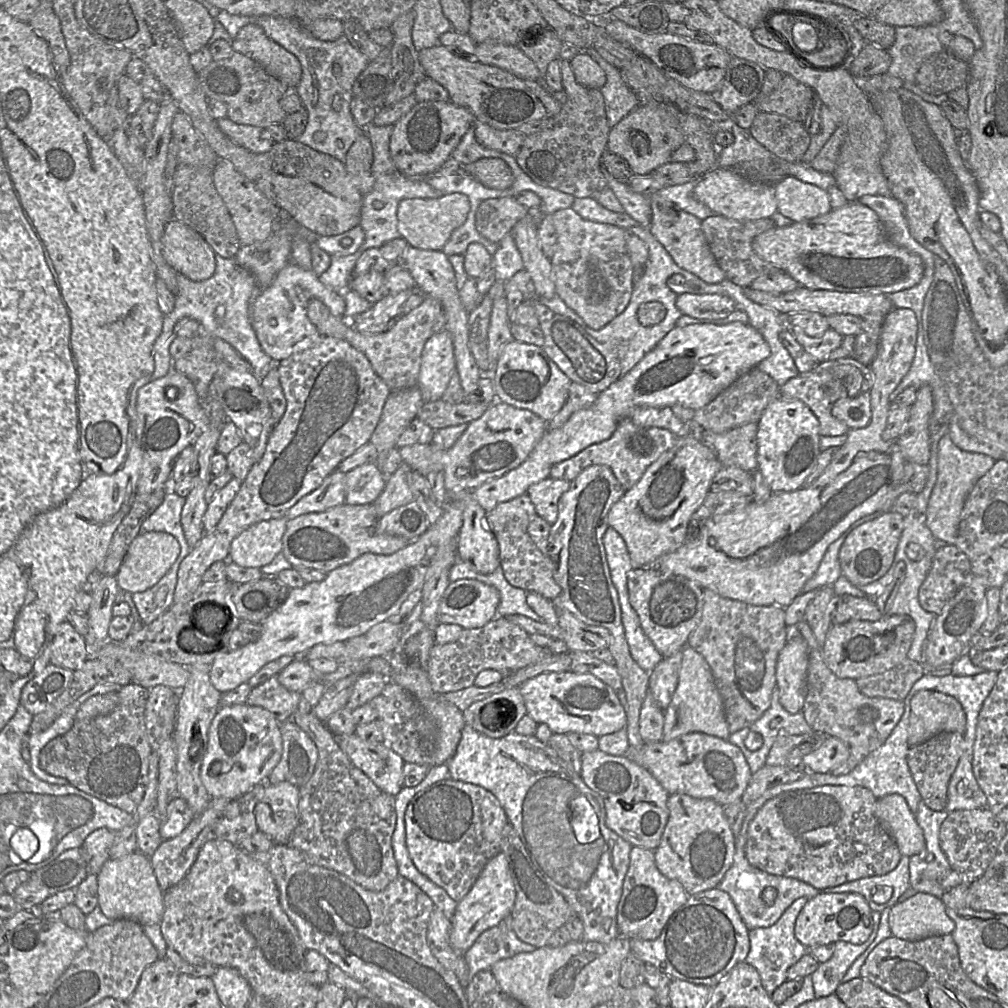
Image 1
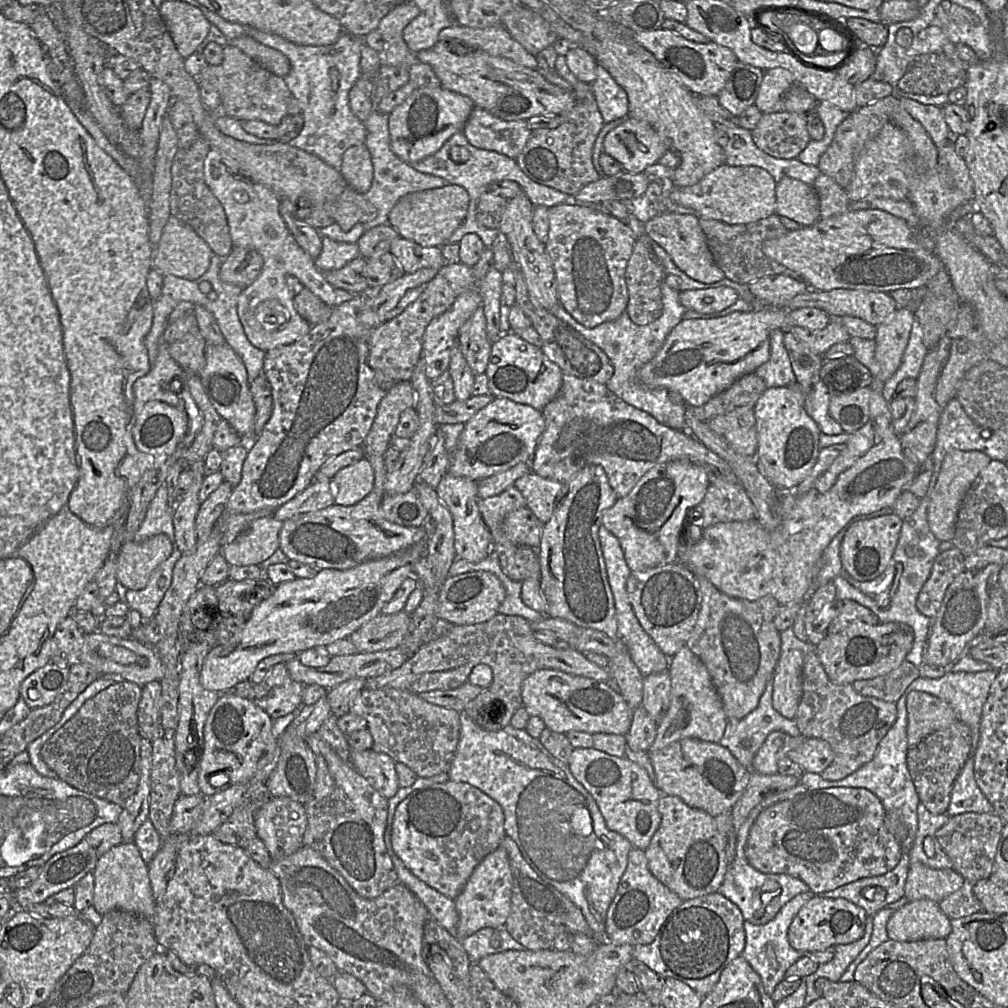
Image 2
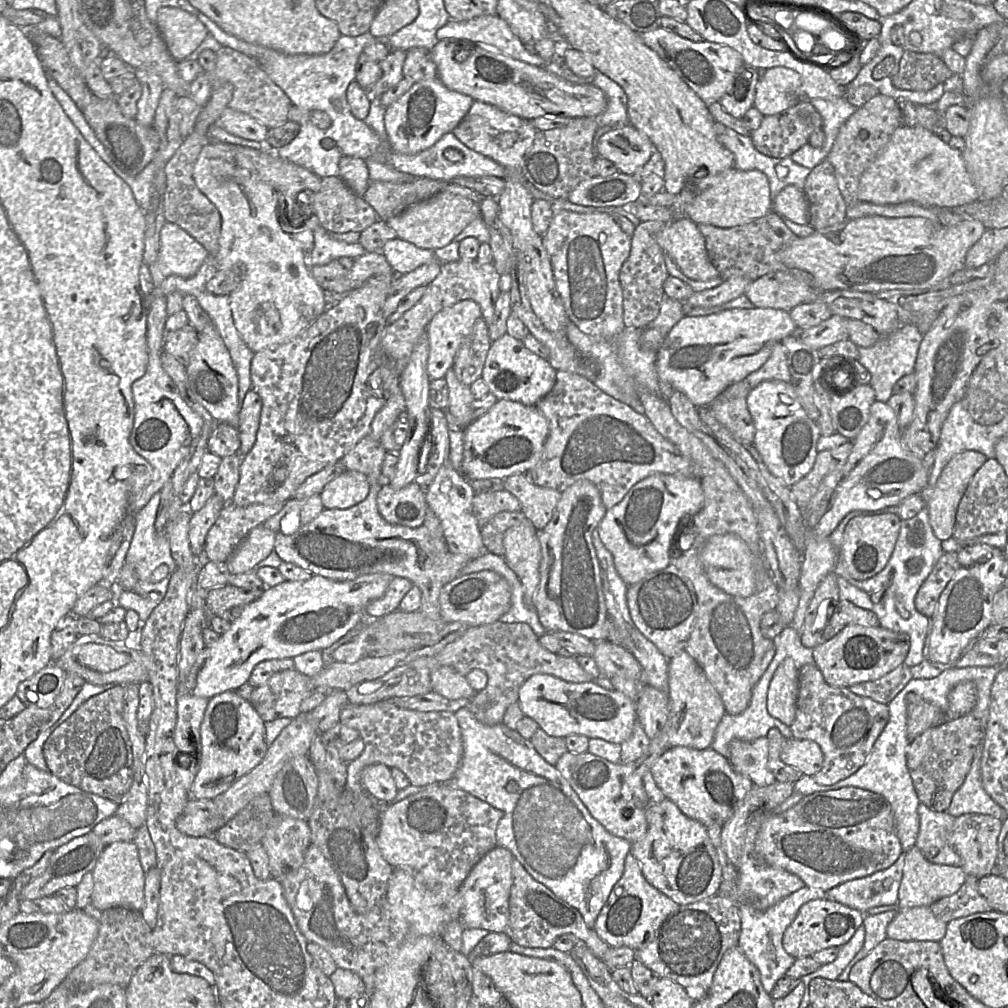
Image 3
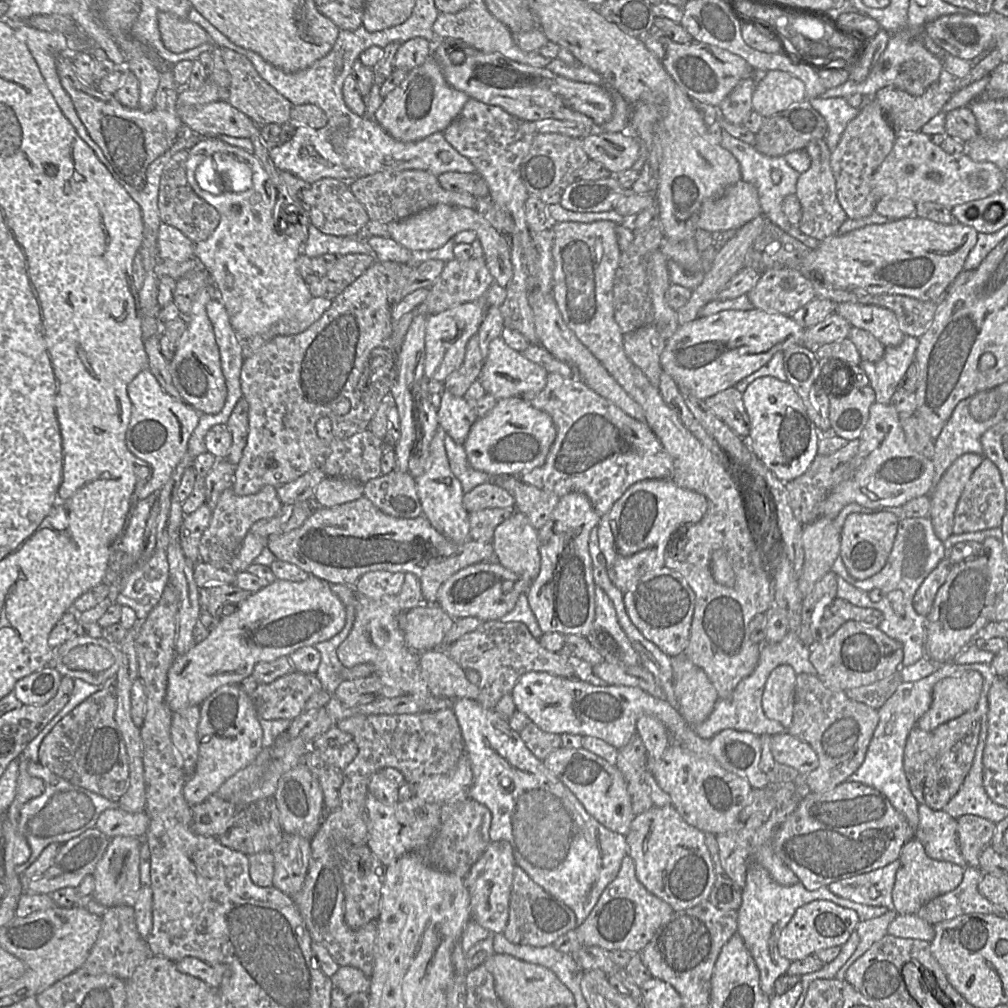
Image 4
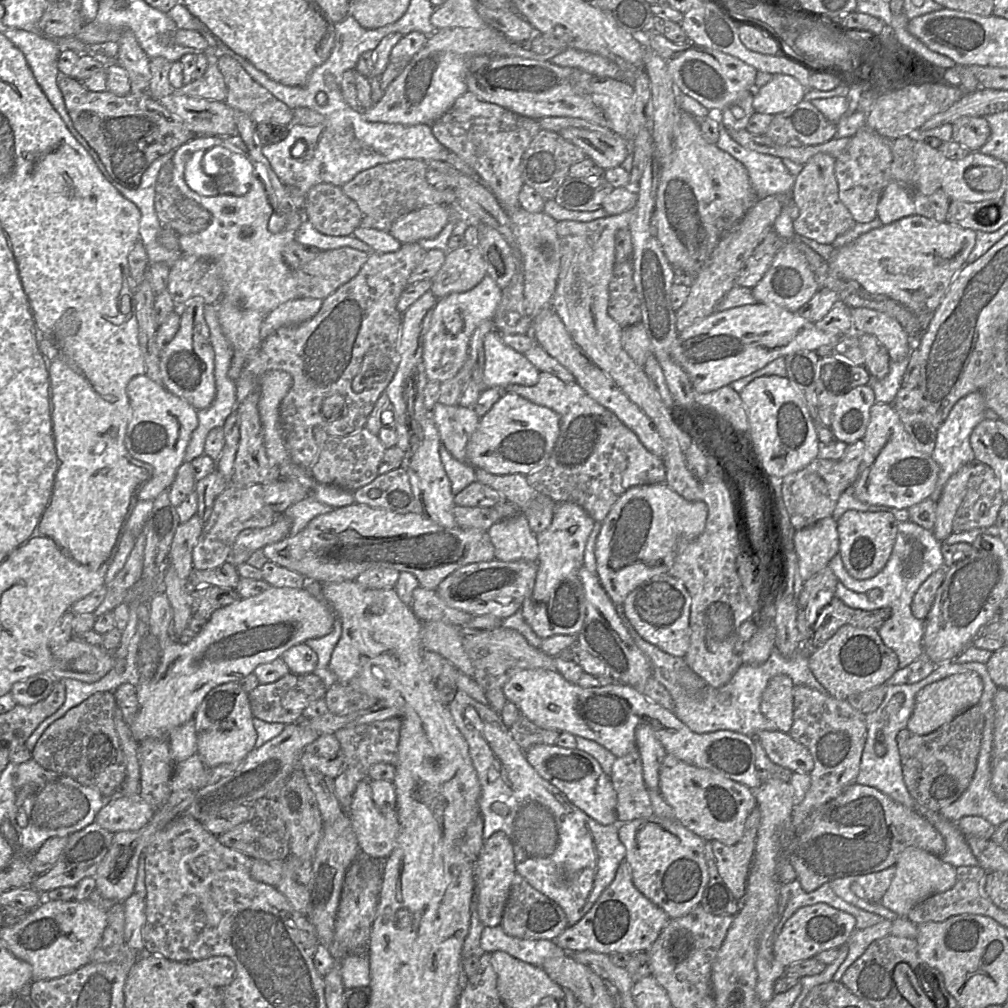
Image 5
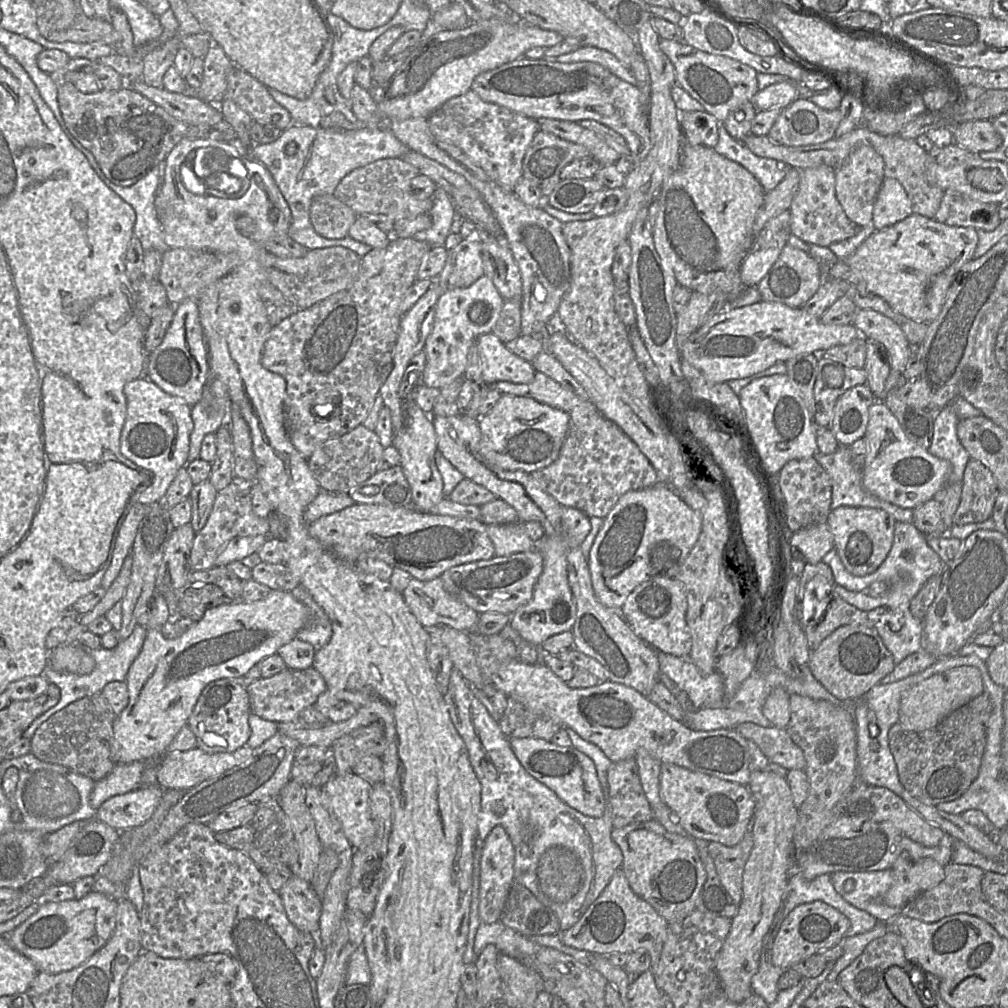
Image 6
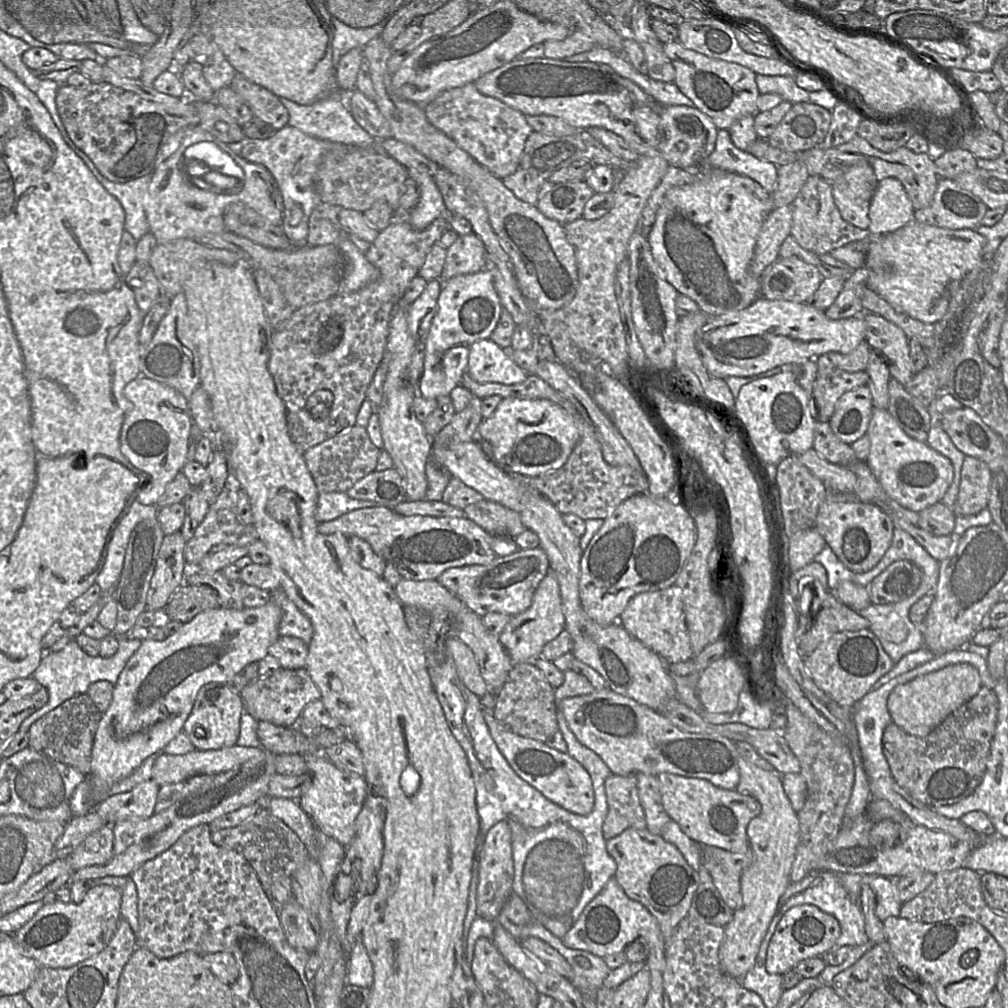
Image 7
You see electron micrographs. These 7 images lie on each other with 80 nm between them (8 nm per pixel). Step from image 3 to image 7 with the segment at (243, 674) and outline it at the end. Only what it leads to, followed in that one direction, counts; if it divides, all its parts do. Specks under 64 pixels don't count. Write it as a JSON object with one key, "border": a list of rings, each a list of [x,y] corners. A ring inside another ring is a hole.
{"border":[[[270,600],[263,606],[242,609],[227,609],[221,607],[215,607],[212,609],[205,610],[198,615],[196,615],[191,621],[186,622],[182,627],[172,635],[168,636],[165,640],[144,640],[141,642],[141,646],[138,650],[130,657],[126,663],[124,669],[119,675],[119,678],[114,685],[113,697],[109,708],[103,713],[101,720],[98,724],[91,754],[91,772],[87,776],[87,780],[91,785],[92,800],[95,807],[106,798],[108,798],[108,791],[112,785],[129,775],[131,775],[142,762],[155,753],[162,752],[164,747],[178,734],[182,731],[183,725],[187,720],[191,710],[193,708],[195,699],[197,697],[200,688],[208,683],[230,683],[230,681],[237,675],[240,674],[242,669],[252,663],[259,662],[265,656],[268,655],[268,648],[273,644],[278,637],[279,624],[282,617],[281,607]]]}

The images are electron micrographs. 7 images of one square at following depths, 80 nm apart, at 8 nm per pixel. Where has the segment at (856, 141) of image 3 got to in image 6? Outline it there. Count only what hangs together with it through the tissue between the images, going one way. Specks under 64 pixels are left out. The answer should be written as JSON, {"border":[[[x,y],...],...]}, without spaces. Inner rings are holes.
{"border":[[[870,145],[856,146],[845,162],[835,170],[836,198],[846,216],[861,227],[856,235],[829,245],[830,250],[840,261],[850,256],[863,241],[876,231],[872,223],[873,207],[884,179],[884,160]]]}

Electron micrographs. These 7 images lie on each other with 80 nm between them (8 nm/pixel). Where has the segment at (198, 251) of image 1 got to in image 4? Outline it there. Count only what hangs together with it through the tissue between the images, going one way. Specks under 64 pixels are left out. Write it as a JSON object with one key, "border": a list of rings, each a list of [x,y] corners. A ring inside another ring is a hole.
{"border":[[[162,223],[158,232],[159,257],[174,262],[185,262],[194,257],[195,243],[180,230]]]}

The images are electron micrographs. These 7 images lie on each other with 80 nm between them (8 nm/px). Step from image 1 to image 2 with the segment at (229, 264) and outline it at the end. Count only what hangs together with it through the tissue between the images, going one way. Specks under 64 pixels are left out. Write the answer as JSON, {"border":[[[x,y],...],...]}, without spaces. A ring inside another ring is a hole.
{"border":[[[213,255],[209,269],[200,278],[194,281],[189,281],[173,275],[164,277],[161,295],[153,301],[152,327],[145,338],[145,345],[147,347],[151,366],[154,364],[157,357],[160,338],[168,326],[168,319],[171,312],[177,304],[182,301],[187,301],[194,305],[204,307],[214,316],[217,326],[224,336],[226,345],[229,345],[235,351],[245,365],[249,383],[253,382],[262,374],[266,352],[256,348],[248,340],[237,313],[238,297],[244,288],[225,283],[219,278],[219,271],[225,258],[226,257]]]}

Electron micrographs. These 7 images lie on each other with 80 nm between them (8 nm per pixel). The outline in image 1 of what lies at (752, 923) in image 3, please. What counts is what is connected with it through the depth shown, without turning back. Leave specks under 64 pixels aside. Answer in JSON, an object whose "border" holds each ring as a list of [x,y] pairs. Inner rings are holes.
{"border":[[[801,897],[795,900],[774,925],[750,929],[748,932],[750,947],[744,962],[756,969],[762,987],[769,996],[786,981],[788,969],[809,951],[794,935],[796,919],[808,899],[810,898]]]}

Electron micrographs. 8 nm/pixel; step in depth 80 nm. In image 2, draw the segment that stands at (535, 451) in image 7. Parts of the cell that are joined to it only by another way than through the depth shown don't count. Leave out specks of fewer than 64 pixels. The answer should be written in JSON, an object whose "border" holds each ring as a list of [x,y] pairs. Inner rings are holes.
{"border":[[[494,398],[465,423],[458,445],[450,453],[448,473],[479,482],[507,471],[521,462],[530,462],[545,429],[545,419],[531,406],[507,398]]]}

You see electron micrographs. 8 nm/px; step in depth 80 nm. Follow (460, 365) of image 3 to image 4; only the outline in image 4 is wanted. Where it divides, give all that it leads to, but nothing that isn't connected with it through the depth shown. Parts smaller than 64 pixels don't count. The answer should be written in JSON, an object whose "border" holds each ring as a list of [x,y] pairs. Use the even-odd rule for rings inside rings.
{"border":[[[476,333],[467,342],[461,366],[442,382],[444,391],[457,397],[463,397],[470,385],[478,379],[484,361],[479,346],[479,337]]]}

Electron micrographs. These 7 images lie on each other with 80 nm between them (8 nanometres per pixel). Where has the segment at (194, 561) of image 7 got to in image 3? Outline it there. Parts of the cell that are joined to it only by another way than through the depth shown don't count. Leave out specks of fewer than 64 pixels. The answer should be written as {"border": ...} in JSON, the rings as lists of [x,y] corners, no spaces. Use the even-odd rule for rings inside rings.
{"border":[[[281,502],[248,506],[226,503],[206,536],[201,559],[226,562],[251,529],[262,525],[283,505]]]}

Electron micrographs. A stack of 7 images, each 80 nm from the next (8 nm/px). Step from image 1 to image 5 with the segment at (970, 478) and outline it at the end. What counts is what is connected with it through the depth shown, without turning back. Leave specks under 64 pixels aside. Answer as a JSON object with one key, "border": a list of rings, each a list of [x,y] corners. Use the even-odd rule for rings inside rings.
{"border":[[[972,464],[962,466],[949,478],[936,502],[936,519],[932,531],[940,542],[943,542],[953,532],[953,520],[965,496]]]}

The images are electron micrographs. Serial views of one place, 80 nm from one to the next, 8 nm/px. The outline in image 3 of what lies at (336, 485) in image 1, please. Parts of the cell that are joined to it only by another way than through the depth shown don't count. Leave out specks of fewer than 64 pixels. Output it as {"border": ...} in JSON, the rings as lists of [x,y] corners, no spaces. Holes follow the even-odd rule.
{"border":[[[319,494],[307,498],[291,498],[284,502],[281,510],[262,525],[275,533],[292,534],[310,522],[324,510]]]}

